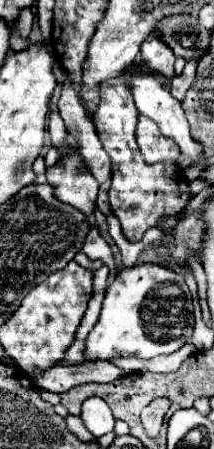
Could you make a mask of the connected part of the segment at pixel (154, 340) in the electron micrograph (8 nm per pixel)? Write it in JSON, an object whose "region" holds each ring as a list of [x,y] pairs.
{"region":[[[139,264],[135,268],[121,270],[115,282],[107,288],[99,320],[93,326],[93,330],[87,334],[83,356],[85,360],[95,362],[95,360],[109,360],[109,358],[125,358],[125,356],[155,358],[159,354],[171,354],[191,338],[193,326],[195,326],[193,300],[183,274],[177,274],[157,264]]]}

